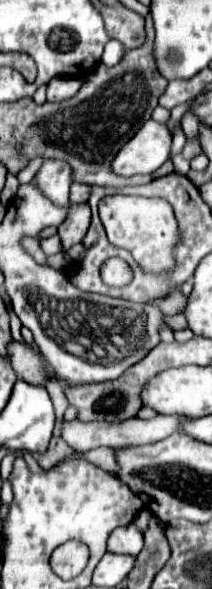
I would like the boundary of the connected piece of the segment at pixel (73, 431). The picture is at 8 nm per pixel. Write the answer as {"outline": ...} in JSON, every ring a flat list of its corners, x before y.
{"outline":[[156,415,154,419,130,419,126,423,106,423,106,421,92,421,92,423,84,423,80,419,74,421,64,421,62,423,62,433,60,437,74,449,74,451,90,451,102,445,120,449,120,447,136,447,136,445,148,445,148,443,156,443,166,439,172,433,178,433,182,419,186,417,178,417,178,415]]}

